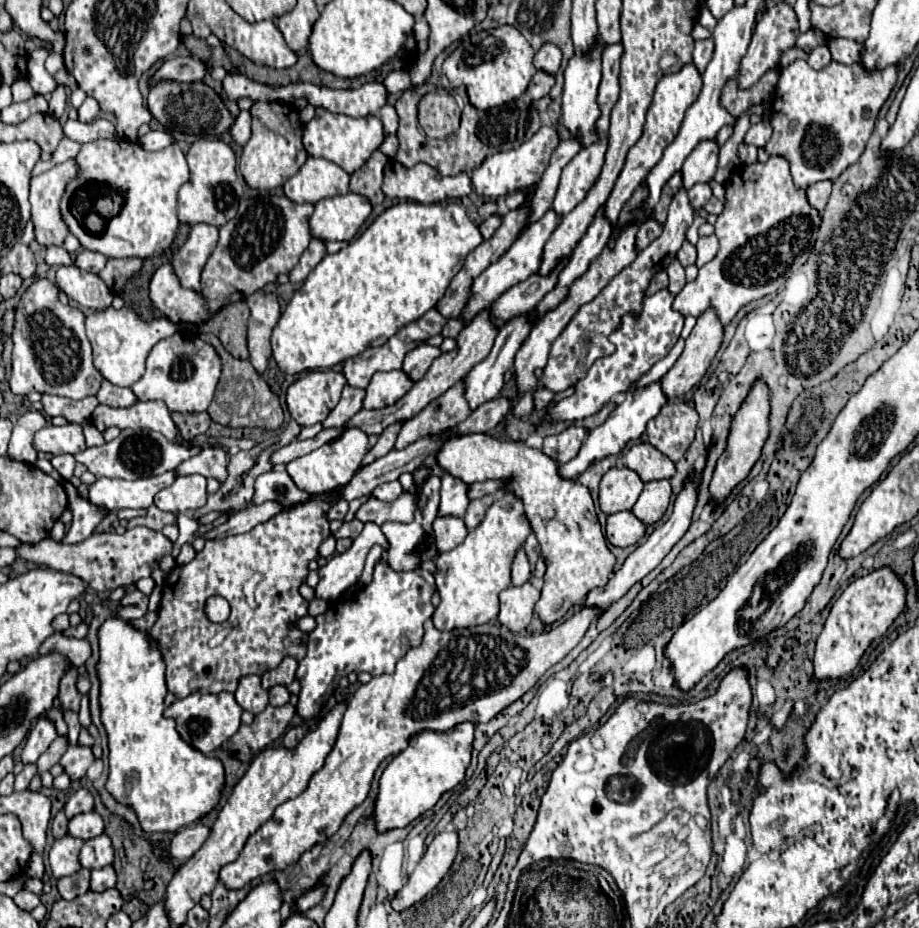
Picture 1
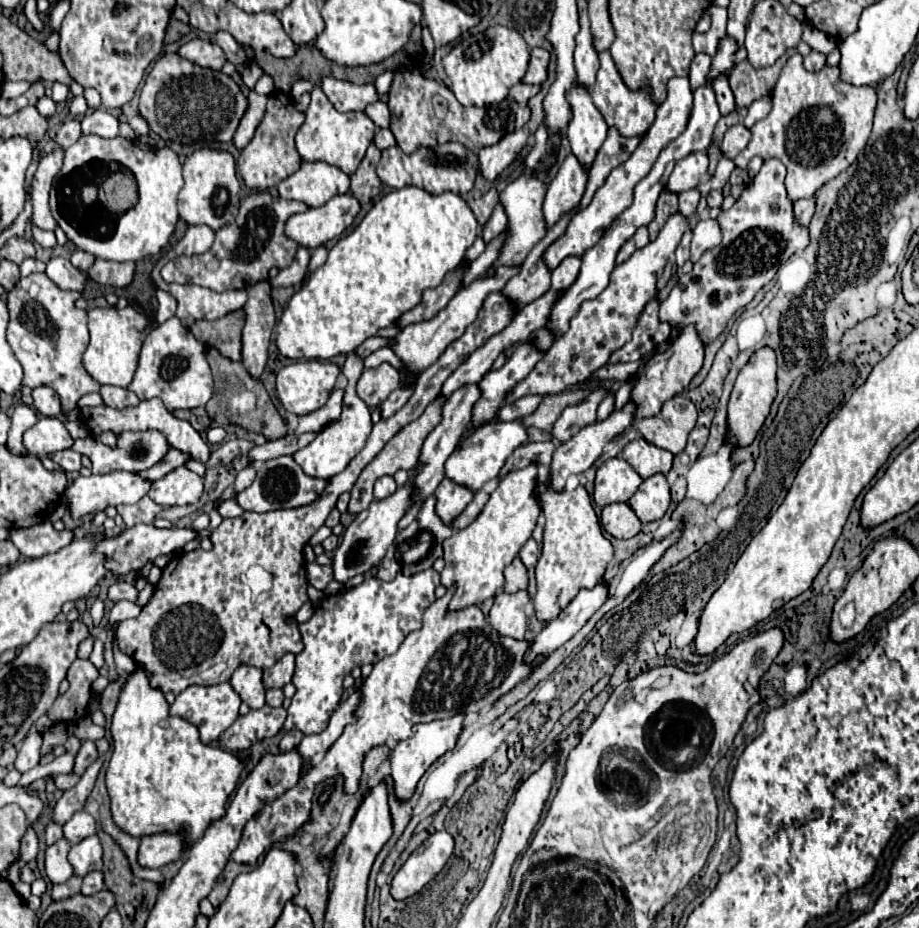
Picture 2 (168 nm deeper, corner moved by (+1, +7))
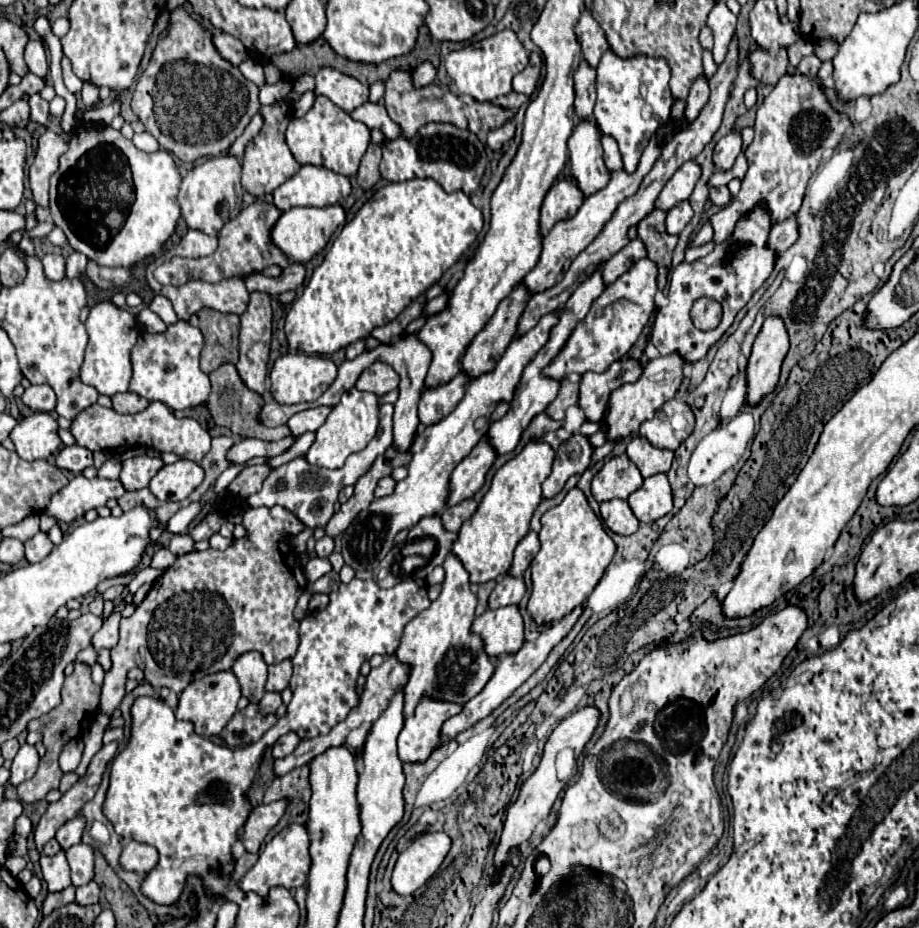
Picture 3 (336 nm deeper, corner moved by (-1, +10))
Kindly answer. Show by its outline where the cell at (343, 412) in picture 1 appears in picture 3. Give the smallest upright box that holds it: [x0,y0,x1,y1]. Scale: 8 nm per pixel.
[287,408,331,436]

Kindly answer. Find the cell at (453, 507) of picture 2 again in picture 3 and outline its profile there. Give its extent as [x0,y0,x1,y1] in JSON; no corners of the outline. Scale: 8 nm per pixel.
[447,434,497,504]

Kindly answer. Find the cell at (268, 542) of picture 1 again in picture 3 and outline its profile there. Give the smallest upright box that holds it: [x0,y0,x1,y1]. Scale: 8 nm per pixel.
[99,508,307,716]

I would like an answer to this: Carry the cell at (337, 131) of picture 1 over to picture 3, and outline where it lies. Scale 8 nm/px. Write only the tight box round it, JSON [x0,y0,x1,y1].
[285,96,371,176]

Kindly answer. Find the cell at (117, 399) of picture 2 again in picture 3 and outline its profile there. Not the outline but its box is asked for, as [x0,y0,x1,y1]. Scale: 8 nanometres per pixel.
[113,392,149,414]

